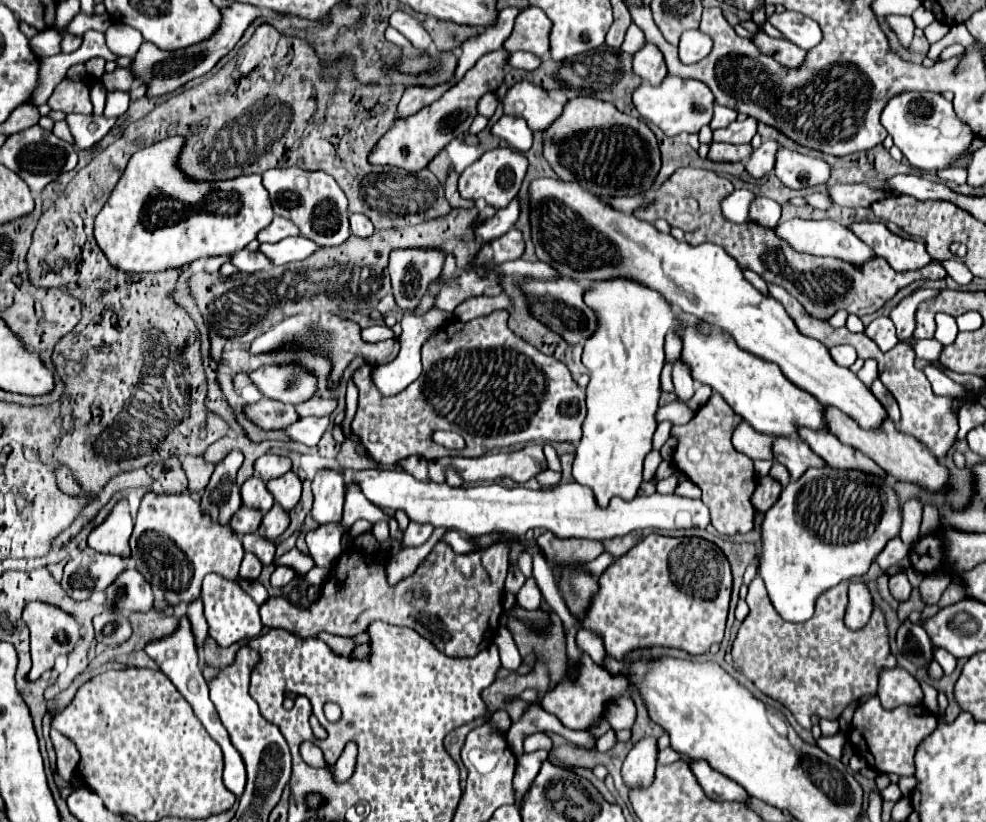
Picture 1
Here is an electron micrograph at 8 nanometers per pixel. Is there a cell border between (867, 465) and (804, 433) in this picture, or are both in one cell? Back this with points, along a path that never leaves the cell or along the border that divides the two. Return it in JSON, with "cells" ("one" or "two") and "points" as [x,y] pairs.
{"cells":"one","points":[[859,463]]}

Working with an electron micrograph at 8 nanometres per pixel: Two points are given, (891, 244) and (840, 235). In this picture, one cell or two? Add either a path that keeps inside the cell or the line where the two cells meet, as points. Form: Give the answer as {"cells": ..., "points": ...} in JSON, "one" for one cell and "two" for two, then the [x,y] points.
{"cells":"two","points":[[849,226],[851,231],[861,241],[864,241],[871,247],[876,256]]}

